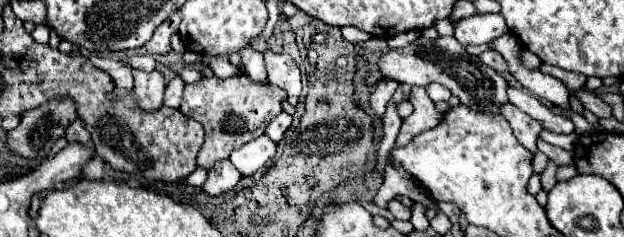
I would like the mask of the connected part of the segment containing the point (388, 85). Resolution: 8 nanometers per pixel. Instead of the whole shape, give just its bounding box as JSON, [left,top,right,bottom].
[371,80,397,118]

